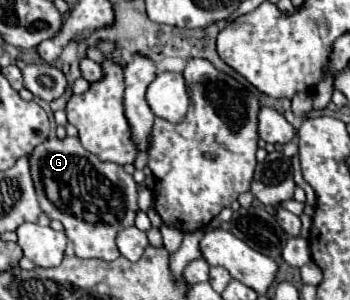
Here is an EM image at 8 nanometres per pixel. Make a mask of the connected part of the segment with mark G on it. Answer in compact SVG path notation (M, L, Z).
M49 138L31 152L31 174L39 196L41 210L65 226L69 238L67 256L101 258L112 261L120 256L115 246L119 230L133 226L137 216L137 184L123 166L101 162L95 154L87 152L79 138Z

